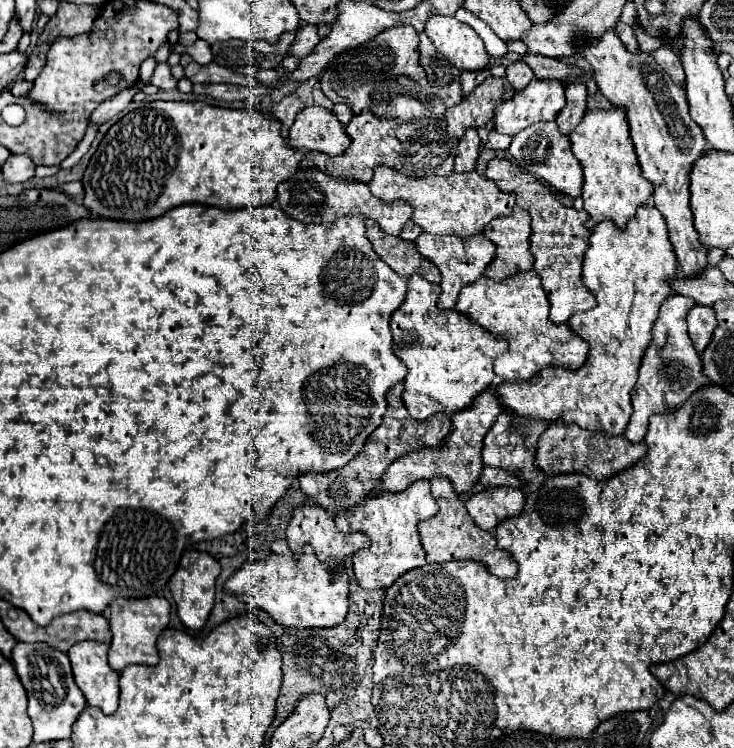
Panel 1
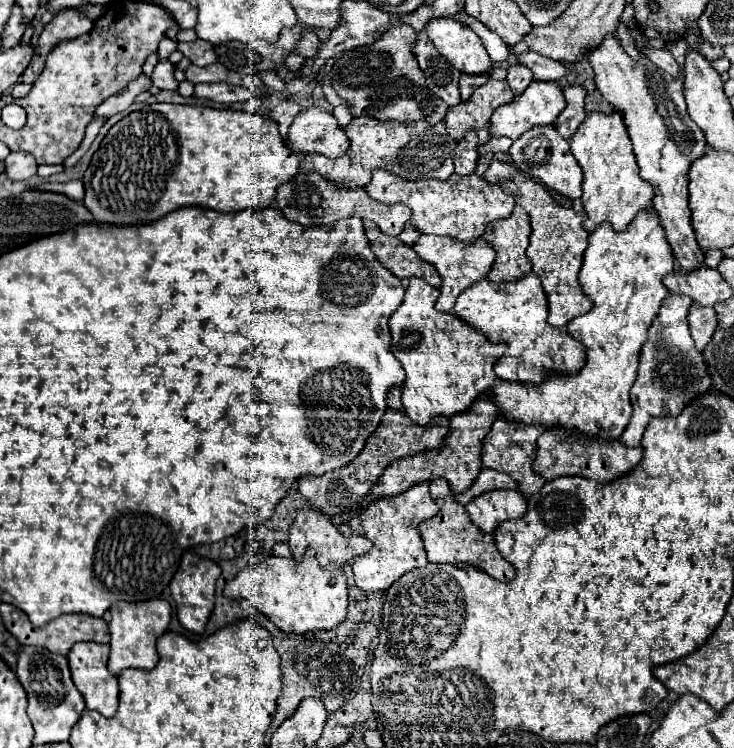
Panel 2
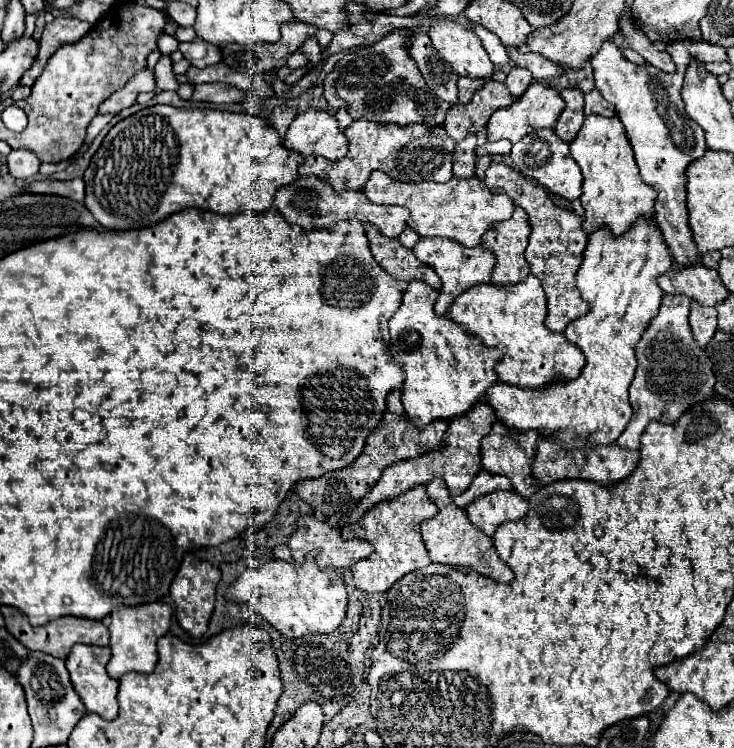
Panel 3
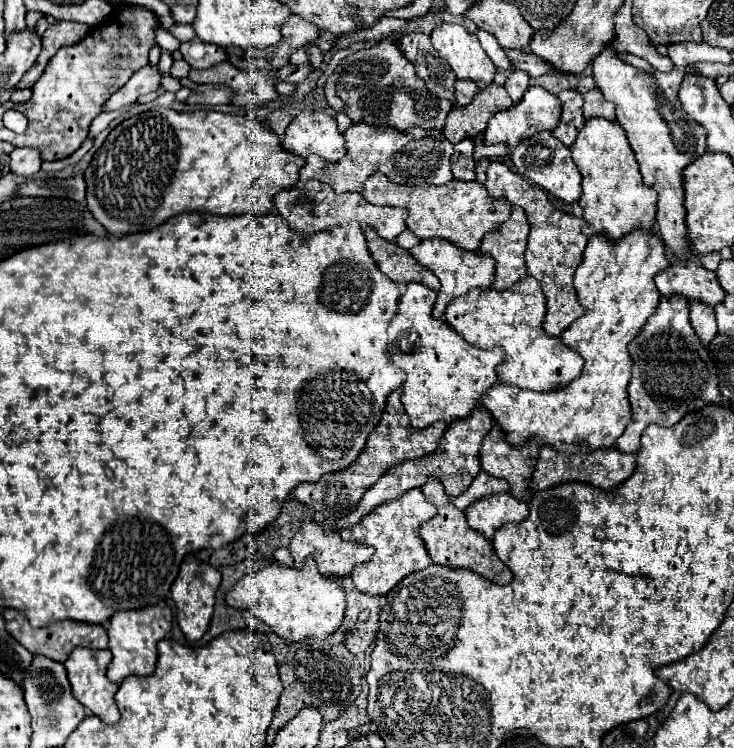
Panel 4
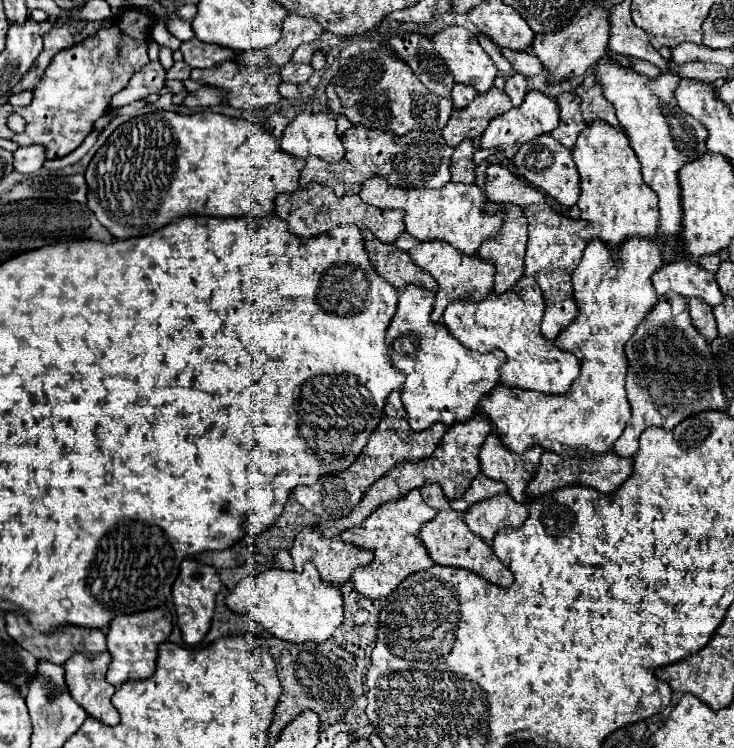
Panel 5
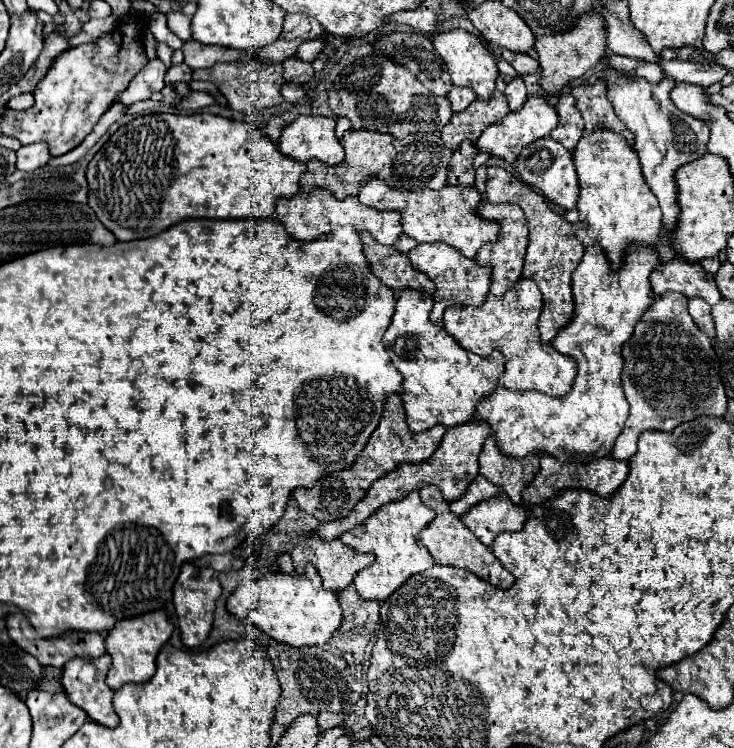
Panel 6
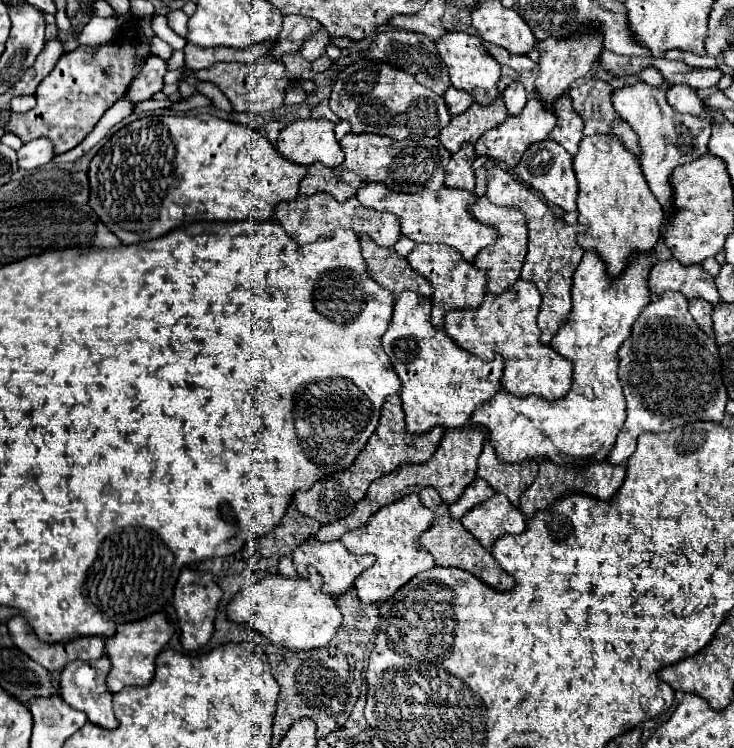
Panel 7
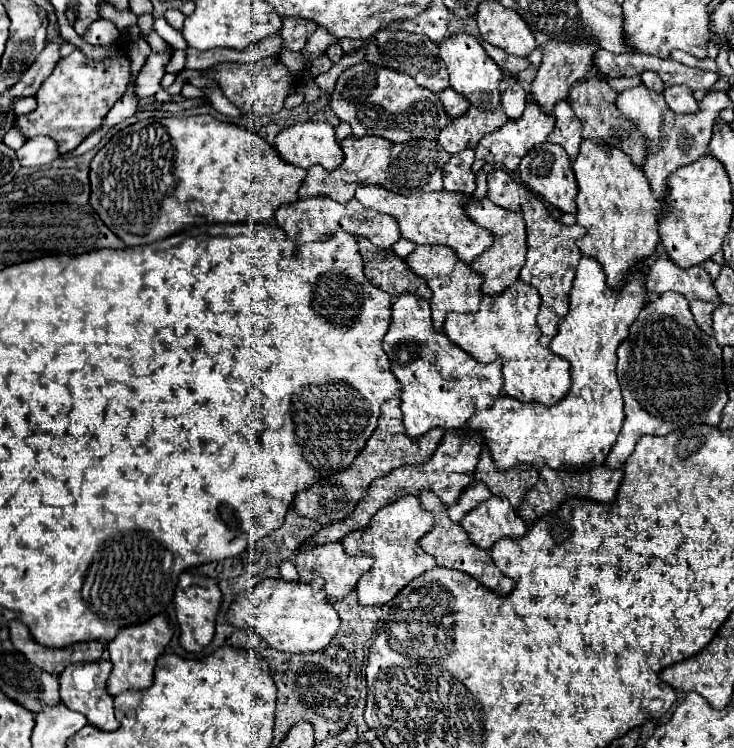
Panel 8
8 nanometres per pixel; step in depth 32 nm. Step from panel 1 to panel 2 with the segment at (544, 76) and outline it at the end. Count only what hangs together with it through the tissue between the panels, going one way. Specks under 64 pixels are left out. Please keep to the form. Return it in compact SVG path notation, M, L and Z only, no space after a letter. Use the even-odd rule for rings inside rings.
M526 52L526 54L516 54L516 60L524 66L528 66L534 74L534 80L558 80L562 76L566 76L566 66L560 66L560 62L552 62L536 52Z

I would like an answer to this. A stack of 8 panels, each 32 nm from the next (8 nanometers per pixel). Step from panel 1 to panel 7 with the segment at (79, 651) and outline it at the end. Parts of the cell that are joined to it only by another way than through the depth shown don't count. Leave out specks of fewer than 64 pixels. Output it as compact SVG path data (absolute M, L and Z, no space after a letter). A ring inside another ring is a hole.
M100 658L92 664L96 674L76 674L84 662L70 662L60 674L62 700L88 716L88 720L100 728L114 730L118 720L112 712L112 694L106 688L106 676L110 672L110 660Z

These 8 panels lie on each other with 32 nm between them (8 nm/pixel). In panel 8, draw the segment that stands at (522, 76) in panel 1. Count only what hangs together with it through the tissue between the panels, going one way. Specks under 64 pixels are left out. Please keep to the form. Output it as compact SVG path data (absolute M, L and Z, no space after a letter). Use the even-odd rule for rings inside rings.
M516 82L502 94L502 110L508 120L518 120L524 112L524 106L526 106L526 92Z

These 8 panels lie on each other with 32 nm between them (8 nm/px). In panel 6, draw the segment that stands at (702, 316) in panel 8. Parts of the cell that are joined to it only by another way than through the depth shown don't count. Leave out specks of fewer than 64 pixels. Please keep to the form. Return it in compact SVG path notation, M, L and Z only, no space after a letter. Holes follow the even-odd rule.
M692 298L692 300L688 300L688 310L690 310L690 316L694 318L696 326L704 334L708 334L710 338L714 338L716 330L714 330L714 320L712 320L712 314L710 314L712 306L708 302L700 300L700 298Z

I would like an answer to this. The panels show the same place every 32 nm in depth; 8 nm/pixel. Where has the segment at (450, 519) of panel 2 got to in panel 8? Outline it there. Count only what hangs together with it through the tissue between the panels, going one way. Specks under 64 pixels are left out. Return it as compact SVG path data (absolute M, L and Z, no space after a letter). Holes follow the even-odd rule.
M424 492L418 498L420 498L420 506L434 514L434 528L428 534L424 534L424 538L420 538L420 548L430 556L434 556L438 566L460 570L472 576L474 580L478 580L482 586L486 586L494 594L510 594L514 590L514 582L496 568L496 564L490 560L490 554L486 550L478 550L478 546L472 546L472 542L468 542L468 534L464 534L464 528L460 524L454 524L448 518L448 512L442 506L442 502L432 492Z

